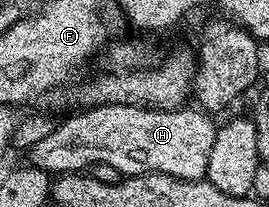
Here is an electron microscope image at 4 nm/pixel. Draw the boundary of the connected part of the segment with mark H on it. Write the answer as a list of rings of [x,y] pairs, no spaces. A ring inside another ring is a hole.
[[[101,103],[92,105],[87,108],[89,111],[80,111],[77,115],[72,115],[69,119],[64,119],[53,126],[50,133],[46,133],[46,137],[42,137],[42,141],[38,141],[38,145],[30,148],[31,166],[38,168],[40,171],[47,171],[53,176],[59,177],[65,173],[80,173],[90,168],[96,162],[99,164],[110,165],[120,171],[121,176],[145,175],[148,171],[154,173],[166,173],[170,177],[178,177],[179,179],[203,179],[207,176],[208,166],[210,165],[210,149],[214,149],[214,137],[216,136],[217,124],[212,123],[213,116],[205,113],[203,110],[188,111],[189,109],[181,109],[178,111],[153,111],[147,107],[132,107],[128,103]]]

